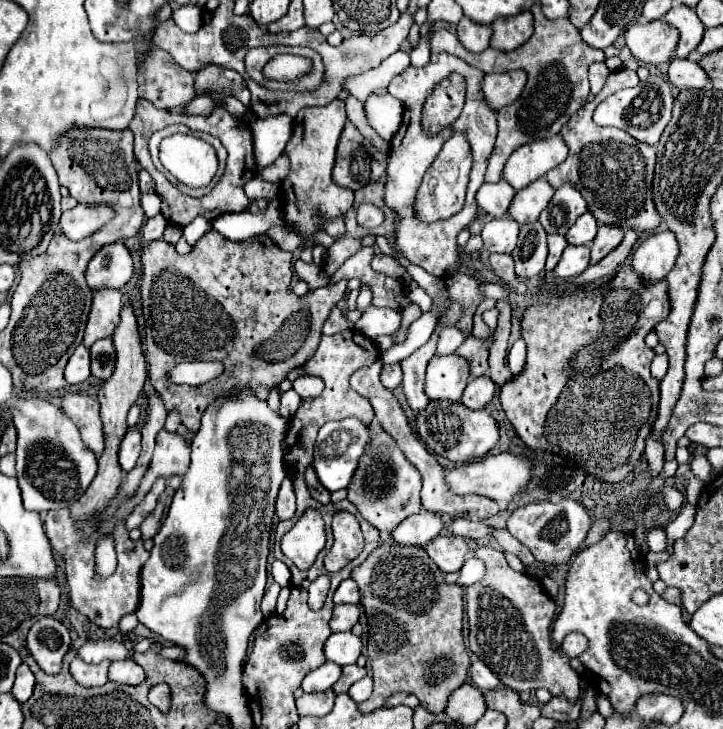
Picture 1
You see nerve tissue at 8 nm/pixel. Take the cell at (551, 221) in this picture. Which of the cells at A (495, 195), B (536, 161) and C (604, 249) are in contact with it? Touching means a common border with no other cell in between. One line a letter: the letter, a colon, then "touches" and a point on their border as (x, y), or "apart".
A: apart
B: apart
C: apart

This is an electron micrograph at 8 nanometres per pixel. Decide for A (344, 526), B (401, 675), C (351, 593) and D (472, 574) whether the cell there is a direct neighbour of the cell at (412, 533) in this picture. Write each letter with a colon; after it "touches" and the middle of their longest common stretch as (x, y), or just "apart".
A: apart
B: touches (406, 544)
C: apart
D: apart

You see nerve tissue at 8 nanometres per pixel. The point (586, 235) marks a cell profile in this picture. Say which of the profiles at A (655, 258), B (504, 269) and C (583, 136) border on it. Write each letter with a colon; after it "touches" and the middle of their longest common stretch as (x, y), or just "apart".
A: apart
B: apart
C: touches (594, 216)

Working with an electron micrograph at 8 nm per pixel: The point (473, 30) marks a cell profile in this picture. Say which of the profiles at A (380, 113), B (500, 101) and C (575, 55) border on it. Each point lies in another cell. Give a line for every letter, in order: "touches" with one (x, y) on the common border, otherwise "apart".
A: apart
B: apart
C: touches (466, 48)

